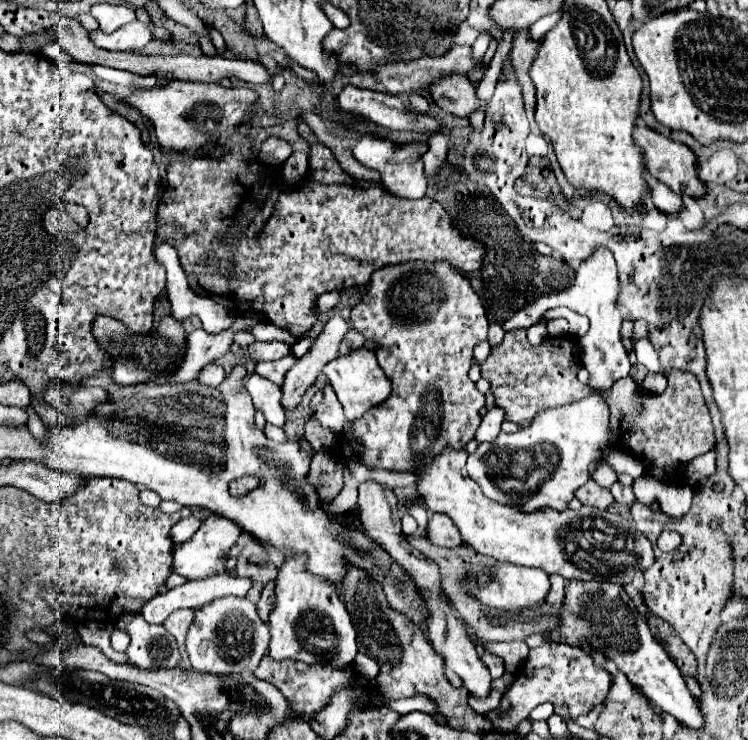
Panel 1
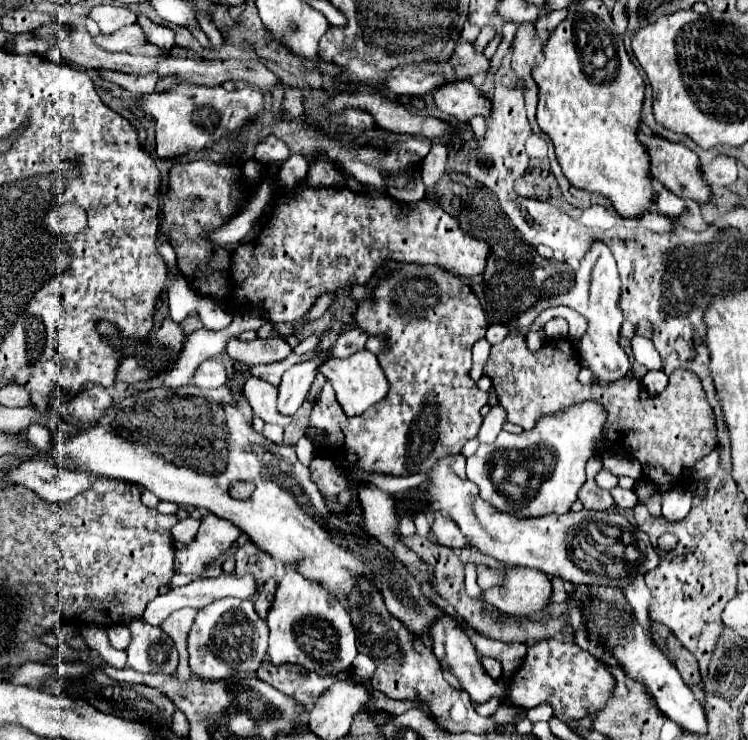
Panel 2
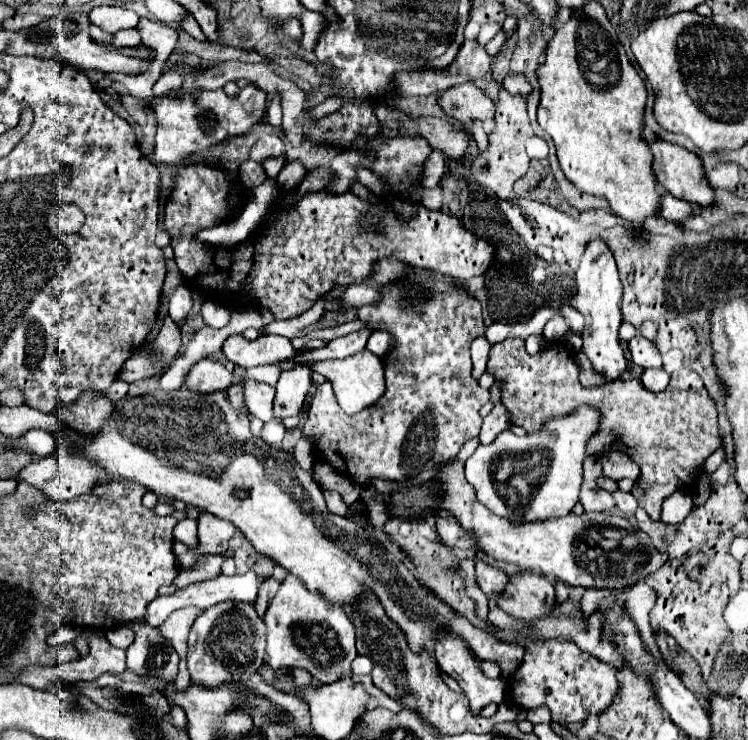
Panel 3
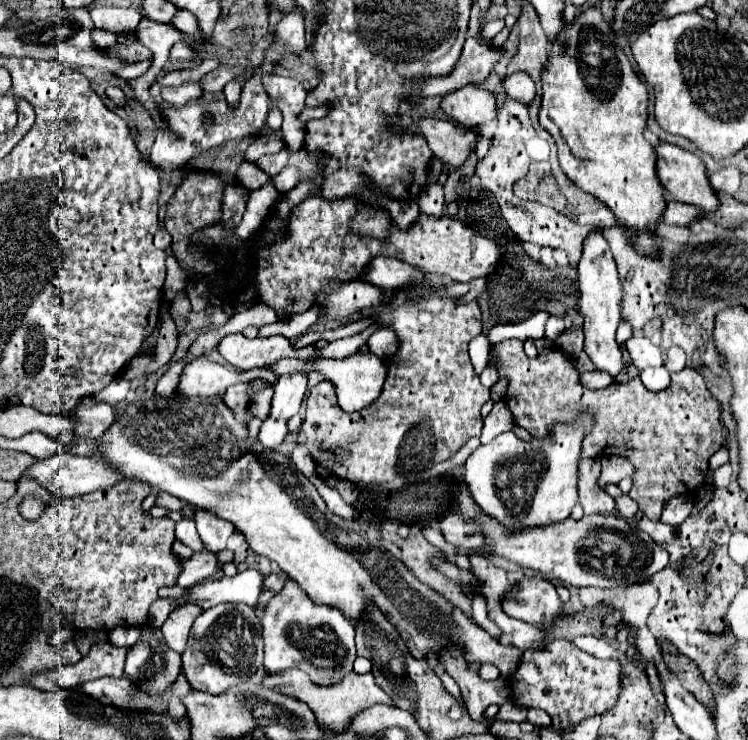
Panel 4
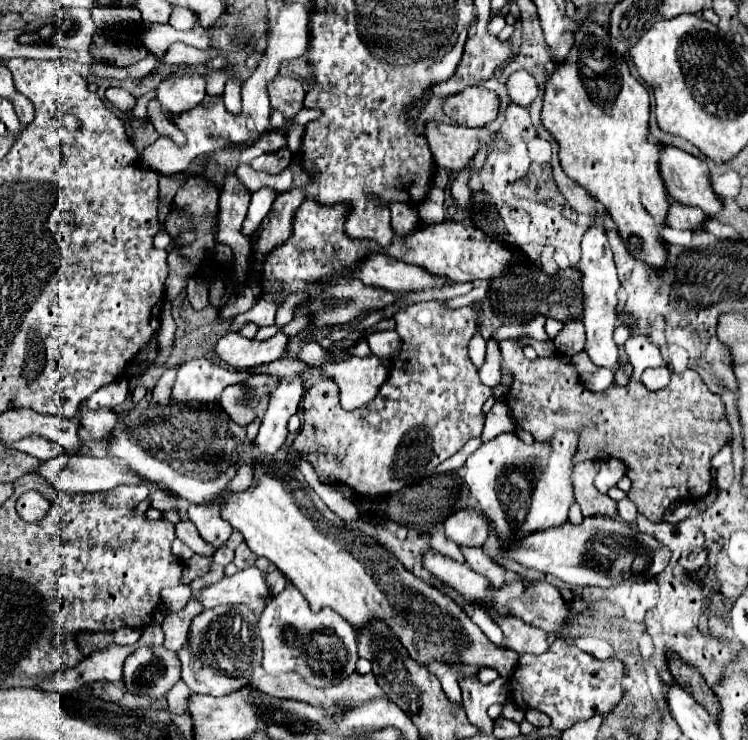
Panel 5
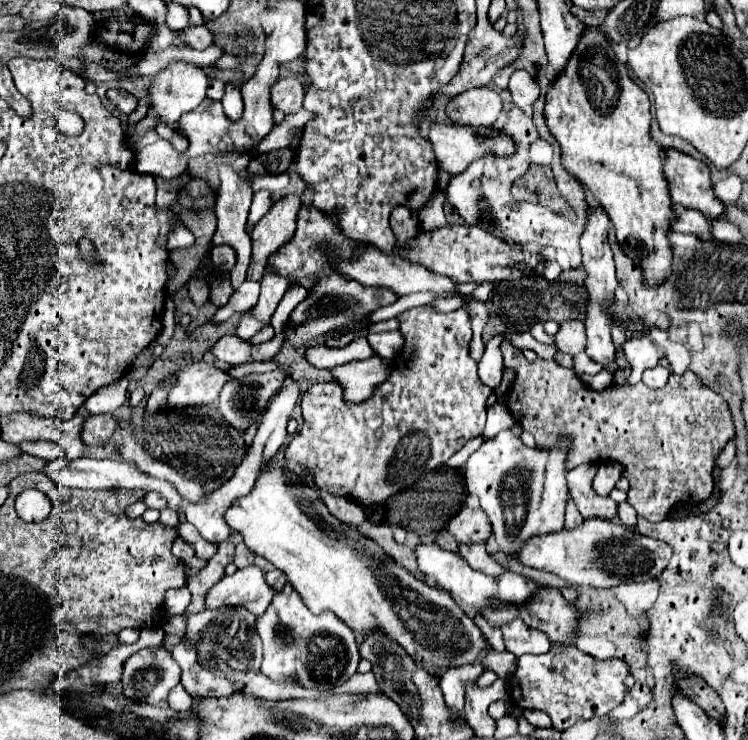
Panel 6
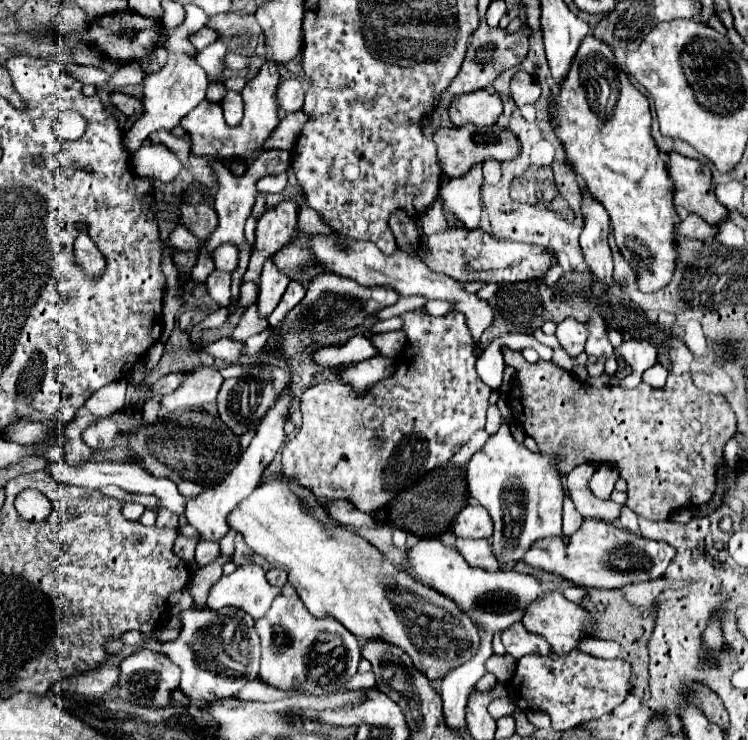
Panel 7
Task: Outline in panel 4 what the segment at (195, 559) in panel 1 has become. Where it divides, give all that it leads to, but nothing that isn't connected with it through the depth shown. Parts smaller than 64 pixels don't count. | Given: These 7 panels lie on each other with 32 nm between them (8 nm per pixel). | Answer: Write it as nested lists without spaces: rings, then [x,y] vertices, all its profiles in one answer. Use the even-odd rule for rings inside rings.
[[[194,508],[192,510],[194,516],[192,520],[196,522],[196,528],[198,528],[198,534],[204,542],[204,546],[210,550],[210,552],[220,552],[226,548],[226,542],[228,538],[232,536],[232,532],[236,530],[232,524],[228,524],[226,520],[222,520],[216,512],[212,510],[206,510],[206,508]]]

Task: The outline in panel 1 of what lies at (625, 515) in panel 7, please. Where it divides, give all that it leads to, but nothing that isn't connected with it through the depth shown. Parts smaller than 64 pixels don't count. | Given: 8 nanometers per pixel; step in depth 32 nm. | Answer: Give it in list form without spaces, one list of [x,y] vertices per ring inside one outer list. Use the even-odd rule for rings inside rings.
[[[616,482],[616,484],[610,488],[610,492],[612,492],[614,500],[616,500],[618,504],[626,506],[626,508],[630,508],[630,506],[636,502],[636,496],[634,496],[632,488],[626,488],[626,486],[622,486],[620,482]]]

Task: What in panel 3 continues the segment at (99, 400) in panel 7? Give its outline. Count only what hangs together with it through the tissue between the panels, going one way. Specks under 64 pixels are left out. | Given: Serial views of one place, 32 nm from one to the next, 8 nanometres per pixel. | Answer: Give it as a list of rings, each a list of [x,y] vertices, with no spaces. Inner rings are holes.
[[[114,380],[112,386],[110,386],[108,390],[104,390],[104,392],[106,392],[106,398],[116,404],[118,400],[126,398],[126,394],[128,394],[128,382],[124,382],[124,380]]]

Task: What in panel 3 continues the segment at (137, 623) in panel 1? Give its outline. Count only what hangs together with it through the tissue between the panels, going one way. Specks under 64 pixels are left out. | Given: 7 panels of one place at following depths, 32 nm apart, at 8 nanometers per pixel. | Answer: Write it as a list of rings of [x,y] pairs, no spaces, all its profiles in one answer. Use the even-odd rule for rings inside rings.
[[[146,622],[132,624],[132,628],[136,632],[136,640],[126,650],[126,670],[138,676],[154,676],[164,684],[170,684],[176,678],[180,664],[176,650],[172,646],[166,646],[168,642],[162,638],[162,634]]]

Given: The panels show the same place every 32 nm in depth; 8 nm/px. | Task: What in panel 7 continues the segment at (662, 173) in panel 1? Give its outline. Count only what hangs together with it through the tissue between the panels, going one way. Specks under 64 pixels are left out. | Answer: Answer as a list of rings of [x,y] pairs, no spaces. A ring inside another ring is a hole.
[[[672,154],[668,158],[668,174],[674,180],[676,206],[698,214],[710,226],[718,226],[728,218],[728,210],[716,200],[708,164]]]

